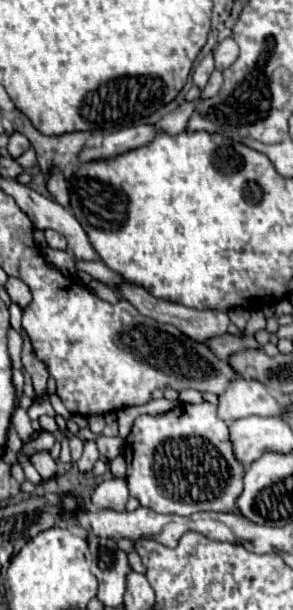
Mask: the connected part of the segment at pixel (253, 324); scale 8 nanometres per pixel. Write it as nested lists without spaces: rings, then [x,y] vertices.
[[[258,310],[258,312],[252,312],[252,316],[250,316],[250,320],[248,320],[246,328],[244,328],[244,332],[242,332],[242,330],[238,330],[238,328],[232,328],[232,332],[234,332],[234,334],[246,334],[246,336],[254,336],[254,332],[262,330],[264,326],[266,326],[266,318],[264,318],[264,314]]]

